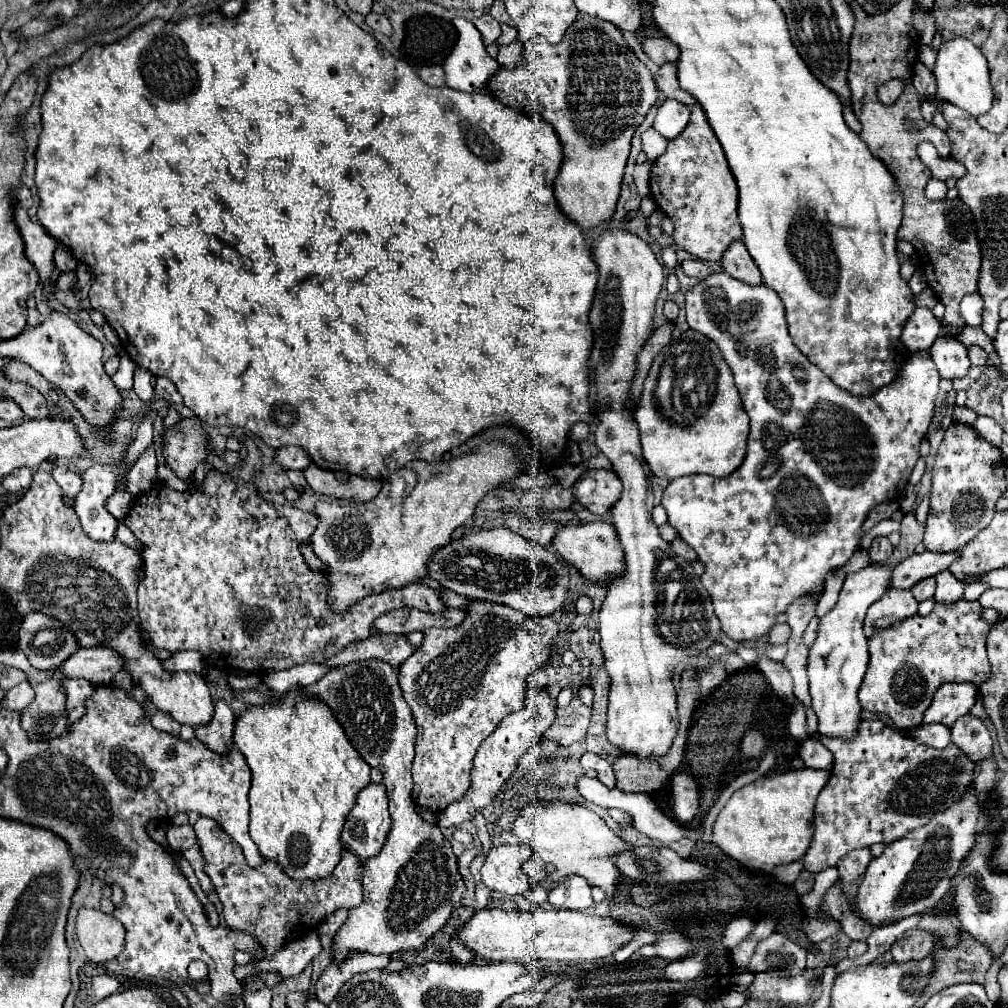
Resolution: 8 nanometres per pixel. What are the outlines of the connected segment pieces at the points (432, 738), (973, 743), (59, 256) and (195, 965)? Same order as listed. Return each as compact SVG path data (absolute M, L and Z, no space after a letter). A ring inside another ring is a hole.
M470 599L470 603L464 607L464 613L464 621L454 629L424 629L424 641L420 649L416 649L400 667L400 687L404 691L406 703L412 707L418 725L416 757L412 761L412 799L416 805L428 807L434 813L440 813L466 793L470 785L472 759L478 747L496 731L498 723L506 715L516 713L524 707L526 679L530 673L546 665L559 637L558 623L550 615L536 619L538 629L530 631L526 627L526 615L500 603Z
M962 715L952 725L952 743L958 745L972 761L980 761L992 753L992 737L980 717Z
M58 244L54 253L54 262L58 265L60 271L74 271L76 265L78 265L78 261L70 255L70 251L60 244Z
M192 961L188 965L188 975L190 979L204 979L208 975L208 967L204 961Z

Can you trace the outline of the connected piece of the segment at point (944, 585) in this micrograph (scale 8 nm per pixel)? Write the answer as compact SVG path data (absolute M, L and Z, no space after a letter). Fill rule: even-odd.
M942 571L936 575L936 593L934 599L936 601L954 601L954 599L962 599L964 597L964 585L954 579L954 575L950 575L950 571Z

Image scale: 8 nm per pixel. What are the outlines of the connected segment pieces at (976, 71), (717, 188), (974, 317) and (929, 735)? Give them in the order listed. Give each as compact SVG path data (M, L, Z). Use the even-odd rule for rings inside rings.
M954 37L940 45L934 75L938 81L936 101L948 101L948 103L968 111L974 117L990 111L994 93L992 93L992 85L990 85L990 77L988 77L988 63L986 63L986 57L982 55L982 51L976 45L972 45L968 39Z
M698 105L692 107L688 127L668 143L662 157L652 163L650 191L658 207L672 219L676 245L696 259L720 261L724 251L742 239L738 223L738 189L736 179L726 163L724 151L714 131L706 123L706 115Z
M972 293L972 295L966 295L962 299L962 317L966 319L968 325L972 327L978 327L982 323L982 299L978 293Z
M930 725L930 727L918 727L918 729L912 729L912 737L918 739L920 743L926 743L930 747L936 747L936 749L942 749L946 747L946 743L950 743L950 729L948 727L942 727L942 725Z

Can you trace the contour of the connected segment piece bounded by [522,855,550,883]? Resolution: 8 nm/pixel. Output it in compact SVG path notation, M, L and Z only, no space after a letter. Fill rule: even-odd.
M532 855L532 859L528 859L522 867L524 867L524 873L526 873L528 877L534 877L534 879L536 879L536 883L540 883L540 879L542 879L542 881L548 881L548 879L550 879L550 877L546 875L546 867L544 867L542 859L538 859L536 855Z

